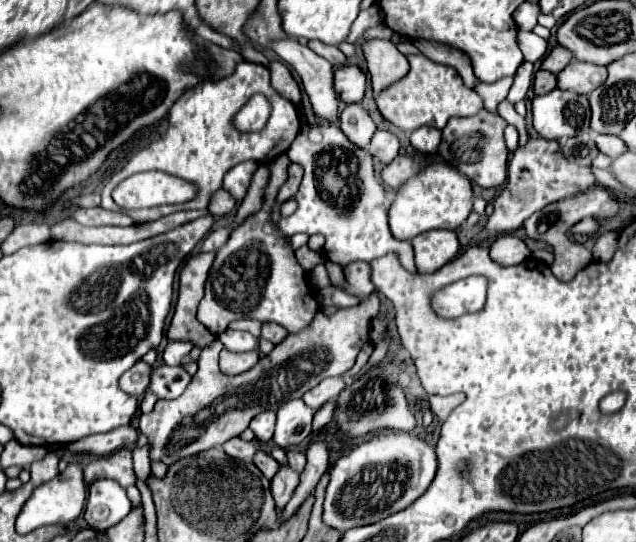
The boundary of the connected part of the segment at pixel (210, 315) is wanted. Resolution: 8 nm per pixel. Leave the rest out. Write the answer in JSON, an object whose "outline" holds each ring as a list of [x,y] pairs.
{"outline":[[[286,153],[278,155],[278,159],[268,165],[270,177],[260,211],[248,215],[232,231],[228,243],[216,251],[216,259],[206,279],[206,295],[198,305],[198,321],[214,335],[220,335],[236,319],[274,321],[286,327],[288,333],[296,333],[306,329],[320,309],[318,299],[306,281],[306,271],[302,271],[294,257],[290,237],[282,235],[270,219],[278,189],[288,179],[288,165],[290,159]]]}

